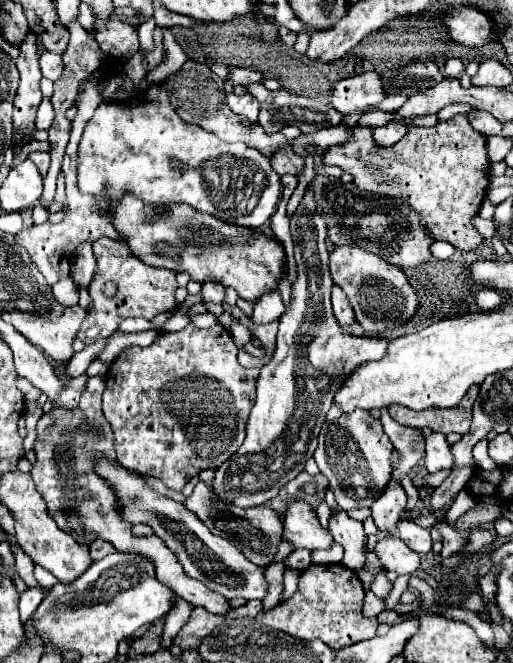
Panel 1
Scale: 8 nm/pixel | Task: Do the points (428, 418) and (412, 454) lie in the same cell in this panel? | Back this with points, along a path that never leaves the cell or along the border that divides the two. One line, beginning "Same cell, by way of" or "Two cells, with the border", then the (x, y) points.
Two cells, with the border (388, 408), (389, 415), (395, 421), (397, 421), (397, 423), (411, 427), (420, 427), (421, 429)

